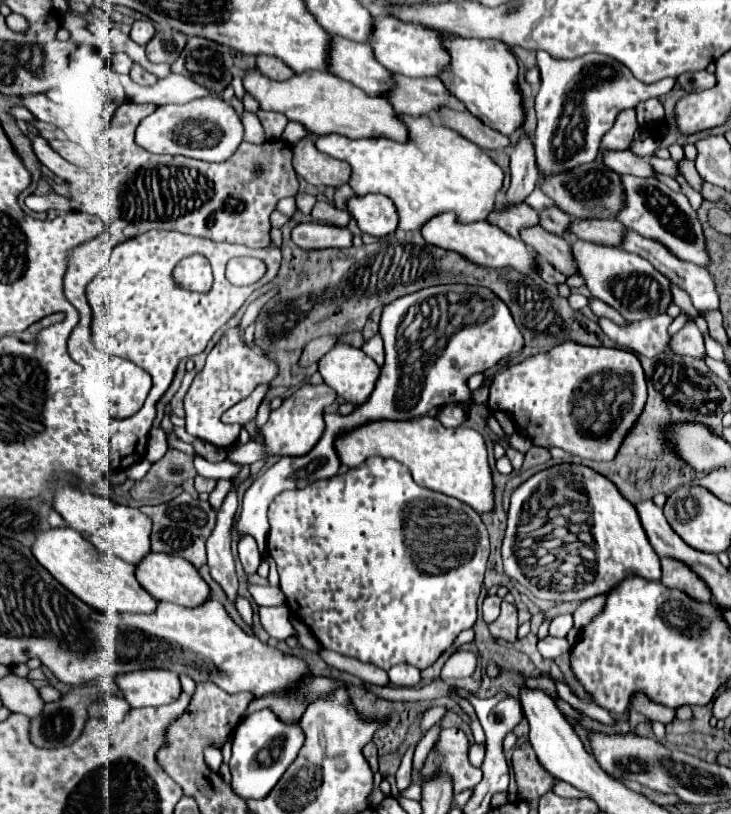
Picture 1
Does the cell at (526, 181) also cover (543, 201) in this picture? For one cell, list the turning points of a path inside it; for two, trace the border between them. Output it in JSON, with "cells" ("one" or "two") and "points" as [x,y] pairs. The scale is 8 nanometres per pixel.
{"cells":"two","points":[[524,202],[526,196],[528,196],[528,194],[531,194],[538,186]]}

